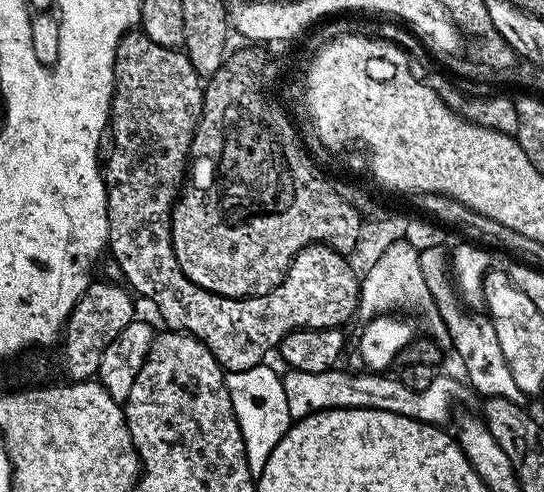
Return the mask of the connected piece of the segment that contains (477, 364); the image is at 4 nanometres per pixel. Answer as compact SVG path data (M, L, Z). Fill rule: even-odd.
M444 246L427 248L419 253L421 272L434 299L434 303L445 322L445 326L451 335L453 352L458 356L464 370L464 377L481 394L483 398L505 397L514 404L526 403L527 397L518 389L513 374L509 371L509 364L505 360L505 354L498 345L497 332L489 316L484 313L473 314L467 312L458 296L453 272L450 267L450 255ZM463 306L463 307L462 307Z

